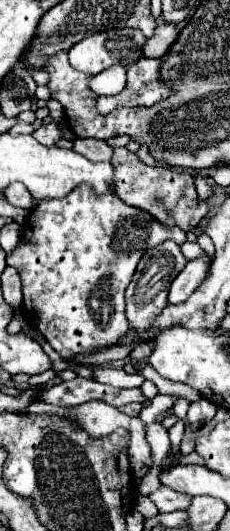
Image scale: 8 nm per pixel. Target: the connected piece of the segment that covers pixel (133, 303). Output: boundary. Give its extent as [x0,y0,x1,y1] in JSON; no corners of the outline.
[126,239,188,343]

